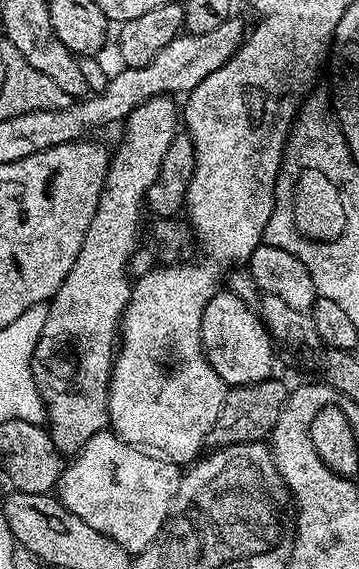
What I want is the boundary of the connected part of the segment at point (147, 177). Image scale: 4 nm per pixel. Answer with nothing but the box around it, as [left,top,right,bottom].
[32,94,178,457]

